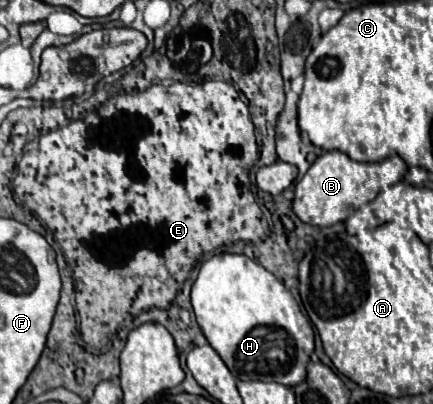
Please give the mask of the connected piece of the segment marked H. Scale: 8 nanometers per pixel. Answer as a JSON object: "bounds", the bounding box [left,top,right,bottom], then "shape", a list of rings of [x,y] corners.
{"bounds":[192,254,314,386],"shape":[[[216,254],[206,260],[192,286],[192,308],[210,346],[238,380],[264,380],[296,386],[306,376],[306,364],[314,350],[314,330],[288,288],[264,266],[240,254]]]}

